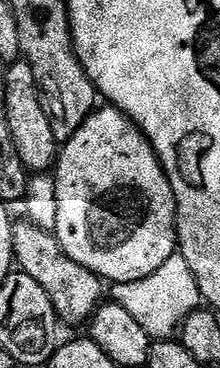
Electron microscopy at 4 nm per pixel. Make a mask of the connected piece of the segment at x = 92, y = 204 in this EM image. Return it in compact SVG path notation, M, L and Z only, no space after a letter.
M100 107L93 111L86 119L86 123L82 123L82 127L78 127L76 134L70 140L63 142L54 166L54 176L58 191L58 215L54 232L58 243L66 251L66 255L70 255L70 259L74 259L74 263L82 263L82 267L94 271L105 282L130 283L134 279L146 279L146 275L154 275L154 271L158 271L158 267L162 267L162 263L166 263L166 259L170 259L170 255L177 252L176 200L174 191L170 187L170 179L166 175L162 163L156 157L156 148L148 142L147 135L128 118L126 113L120 112L115 107Z

